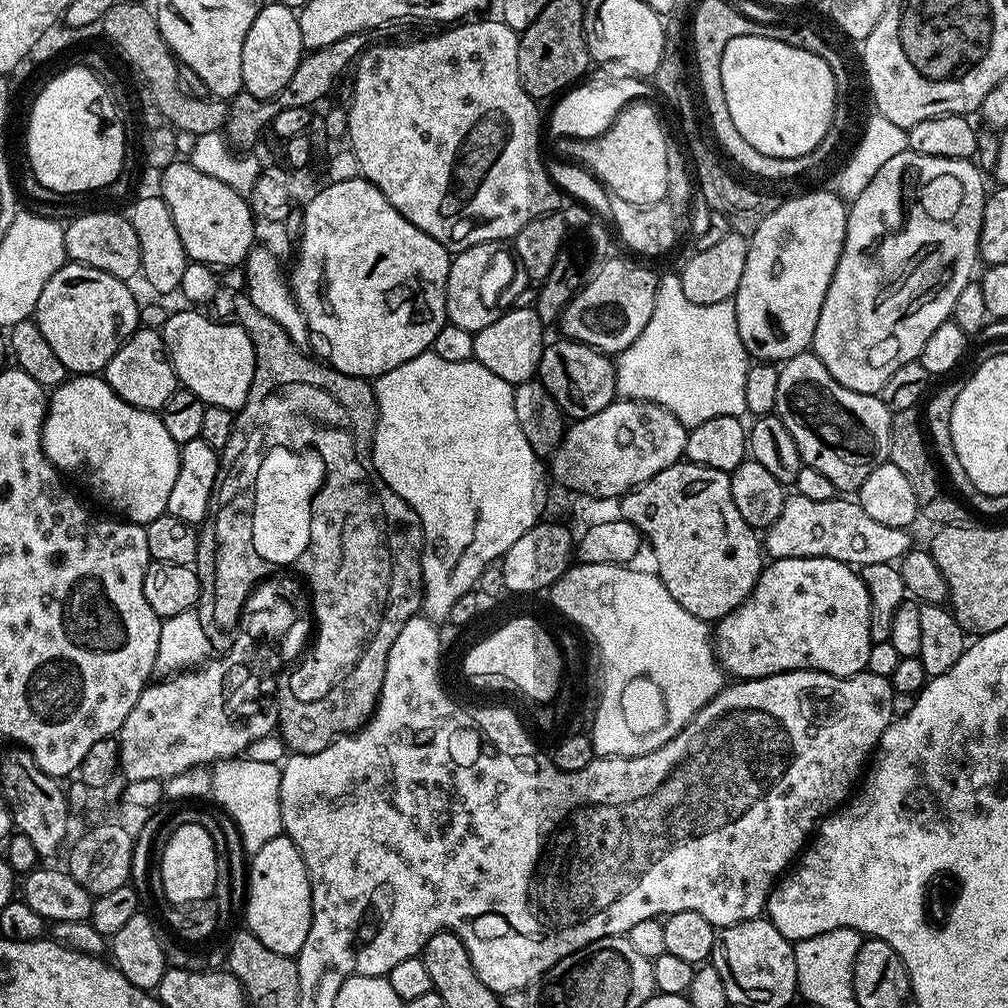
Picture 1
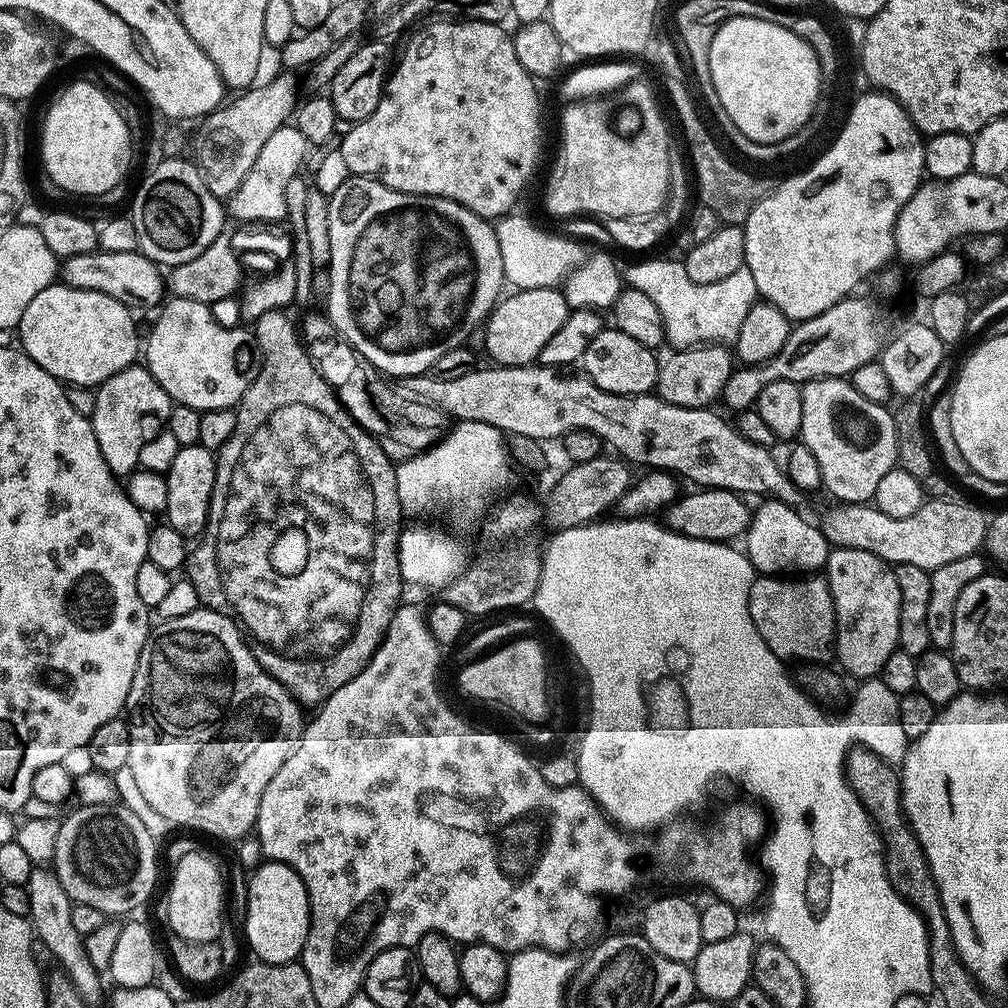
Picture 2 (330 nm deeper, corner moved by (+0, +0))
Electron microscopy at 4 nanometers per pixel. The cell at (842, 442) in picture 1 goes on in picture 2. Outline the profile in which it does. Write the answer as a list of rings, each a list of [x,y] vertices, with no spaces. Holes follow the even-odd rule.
[[[822,376],[813,378],[803,385],[800,389],[802,394],[802,426],[800,427],[799,439],[804,443],[810,451],[813,452],[814,458],[818,458],[818,467],[822,469],[822,482],[826,492],[832,496],[837,496],[837,501],[846,504],[862,504],[871,501],[878,490],[878,482],[882,482],[885,476],[892,468],[897,467],[896,463],[896,422],[891,411],[883,404],[875,404],[870,402],[870,398],[862,398],[862,394],[858,394],[858,390],[854,390],[851,379],[841,378],[839,376]]]

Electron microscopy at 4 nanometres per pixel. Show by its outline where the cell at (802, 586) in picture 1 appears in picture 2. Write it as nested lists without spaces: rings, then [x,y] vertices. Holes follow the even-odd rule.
[[[833,547],[828,553],[828,561],[824,564],[822,572],[828,581],[828,589],[836,611],[834,656],[836,652],[841,666],[850,675],[857,676],[857,681],[863,682],[879,677],[880,671],[886,666],[886,658],[898,651],[900,595],[893,565],[887,564],[882,558],[866,550]]]

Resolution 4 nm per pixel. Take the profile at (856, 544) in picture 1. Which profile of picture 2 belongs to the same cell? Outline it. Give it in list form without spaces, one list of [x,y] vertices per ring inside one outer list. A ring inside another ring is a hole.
[[[928,498],[910,518],[890,518],[890,514],[882,514],[868,502],[840,502],[835,506],[818,524],[829,545],[866,550],[893,566],[909,564],[931,570],[946,566],[946,562],[958,562],[958,558],[975,556],[984,548],[984,535],[988,532],[986,516],[967,502],[955,504]]]

